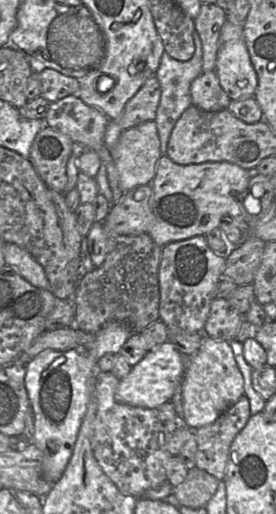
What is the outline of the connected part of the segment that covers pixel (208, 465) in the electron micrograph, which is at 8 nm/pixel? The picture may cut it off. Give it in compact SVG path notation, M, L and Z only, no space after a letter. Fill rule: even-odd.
M244 395L216 421L194 431L197 451L195 467L222 481L232 441L251 417L250 404Z

